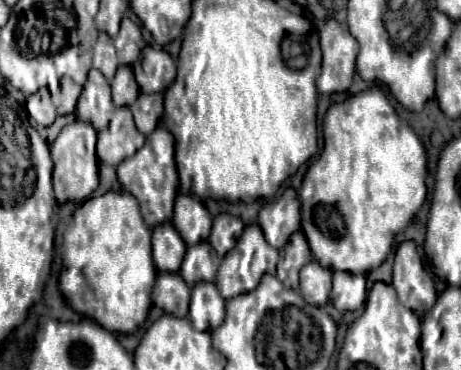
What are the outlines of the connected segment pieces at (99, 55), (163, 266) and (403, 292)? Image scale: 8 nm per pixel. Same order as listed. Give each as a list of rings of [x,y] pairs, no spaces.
[[[101,33],[99,41],[93,47],[93,67],[99,69],[109,81],[111,81],[111,77],[115,77],[119,61],[117,61],[117,51],[115,51],[113,39],[107,33]]]
[[[171,221],[157,225],[153,229],[153,261],[159,271],[177,273],[185,255],[183,239],[179,237],[177,229]]]
[[[403,241],[397,247],[393,261],[393,287],[399,301],[417,315],[425,315],[435,305],[435,285],[425,273],[413,241]]]

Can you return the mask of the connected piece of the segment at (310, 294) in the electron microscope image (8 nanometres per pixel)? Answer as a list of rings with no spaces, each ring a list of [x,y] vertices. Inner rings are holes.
[[[317,261],[301,269],[301,295],[309,305],[327,305],[331,291],[331,271],[323,269]]]

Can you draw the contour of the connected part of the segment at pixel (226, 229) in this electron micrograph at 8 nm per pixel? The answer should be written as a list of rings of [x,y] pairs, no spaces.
[[[221,213],[213,219],[213,229],[211,229],[211,237],[209,243],[213,245],[213,249],[217,251],[219,257],[223,257],[227,251],[231,251],[237,243],[237,239],[243,233],[243,221],[235,215],[229,213]]]

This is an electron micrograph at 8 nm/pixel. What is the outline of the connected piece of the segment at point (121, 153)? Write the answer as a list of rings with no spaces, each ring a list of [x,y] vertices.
[[[127,107],[115,111],[107,129],[97,133],[97,157],[107,165],[117,166],[125,157],[132,156],[138,150],[135,135],[139,131],[133,115]]]

